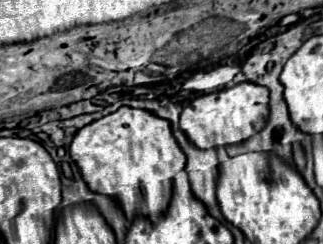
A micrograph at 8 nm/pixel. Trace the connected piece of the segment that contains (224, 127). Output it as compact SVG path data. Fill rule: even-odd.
M251 82L235 84L233 88L211 92L195 98L183 112L179 128L197 148L219 148L229 144L241 144L243 140L257 134L269 118L269 90Z

